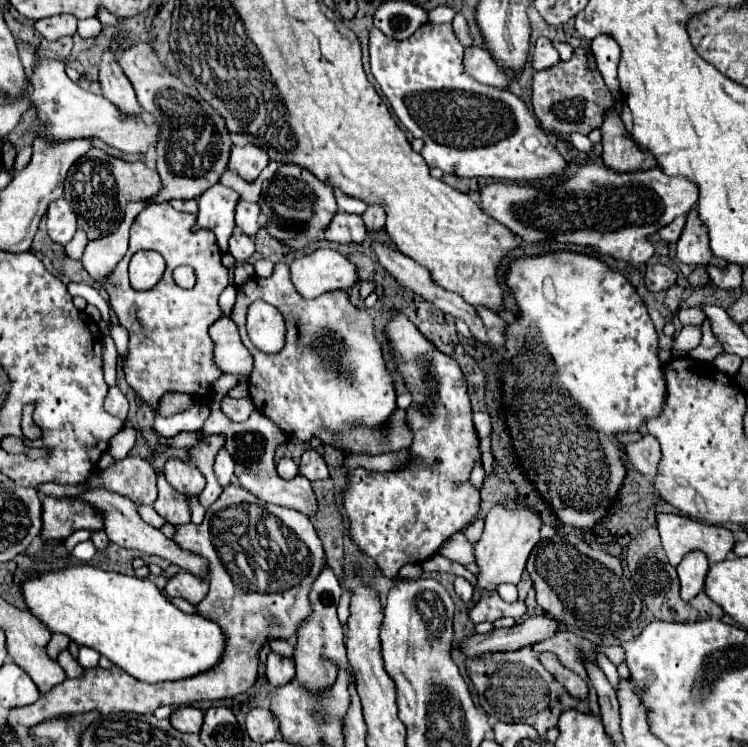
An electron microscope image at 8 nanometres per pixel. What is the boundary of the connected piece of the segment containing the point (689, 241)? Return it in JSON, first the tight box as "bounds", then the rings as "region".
{"bounds":[678,208,726,266],"region":[[[692,208],[686,214],[686,226],[682,230],[682,236],[678,240],[678,260],[690,266],[698,264],[716,264],[716,266],[726,266],[726,260],[720,260],[712,254],[708,246],[708,228],[700,222],[698,210]]]}

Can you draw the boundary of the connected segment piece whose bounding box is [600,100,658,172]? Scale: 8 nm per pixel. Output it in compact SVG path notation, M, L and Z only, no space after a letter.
M616 100L612 110L604 114L604 124L600 128L602 146L604 146L602 160L606 162L606 166L618 172L654 168L658 162L656 158L652 158L652 152L640 146L634 138L630 138L628 130L620 122L620 102L622 100Z

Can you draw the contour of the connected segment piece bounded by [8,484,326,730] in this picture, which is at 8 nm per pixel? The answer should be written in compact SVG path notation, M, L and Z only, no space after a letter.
M228 484L220 498L206 510L206 518L200 526L196 524L182 524L176 526L174 542L180 542L184 550L190 550L194 554L200 554L208 558L210 562L210 590L206 598L198 604L198 614L214 620L220 624L220 628L226 634L226 648L222 654L222 662L198 676L192 676L188 680L176 680L176 682L156 682L146 684L136 678L132 678L128 672L120 670L118 666L112 668L84 668L82 678L68 678L66 682L58 684L54 690L50 690L44 698L34 702L32 706L14 708L8 714L8 724L14 730L20 728L32 728L44 720L50 720L58 714L78 714L78 712L90 712L98 710L100 714L110 712L134 712L134 714L154 714L158 706L186 706L200 700L222 700L232 698L236 694L246 692L258 676L258 654L262 646L272 638L290 638L296 628L312 614L308 592L316 576L326 564L326 556L322 550L322 542L306 514L300 514L290 508L280 508L262 502L254 494L242 490L238 484Z

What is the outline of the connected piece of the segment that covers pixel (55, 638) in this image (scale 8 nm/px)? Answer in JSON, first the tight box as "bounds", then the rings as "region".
{"bounds":[46,634,70,661],"region":[[[52,634],[52,638],[49,645],[46,647],[48,655],[55,661],[57,661],[58,654],[62,652],[62,650],[67,649],[69,645],[70,639],[63,634]]]}

